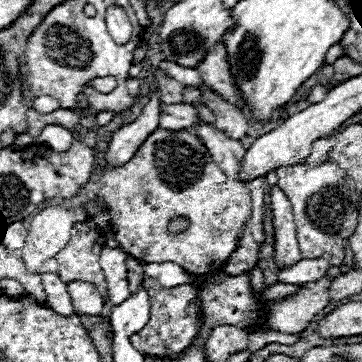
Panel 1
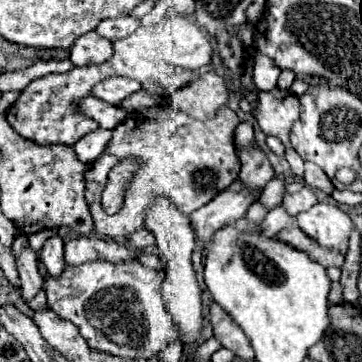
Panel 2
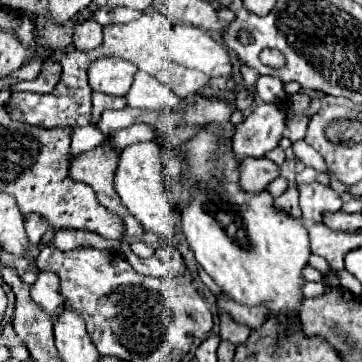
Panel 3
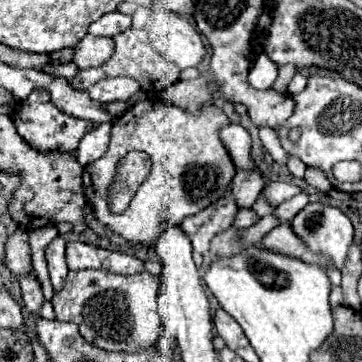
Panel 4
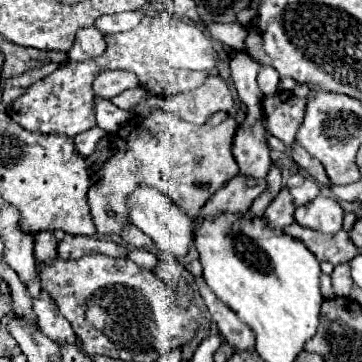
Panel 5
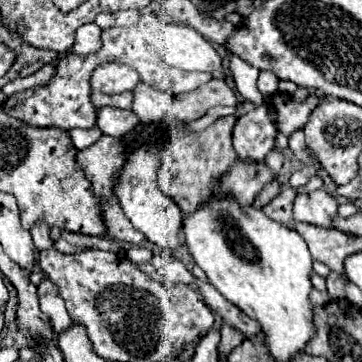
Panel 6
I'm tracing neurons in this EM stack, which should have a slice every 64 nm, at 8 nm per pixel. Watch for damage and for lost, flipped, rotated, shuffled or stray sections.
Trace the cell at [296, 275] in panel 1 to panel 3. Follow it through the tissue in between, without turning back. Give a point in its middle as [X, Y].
[36, 227]

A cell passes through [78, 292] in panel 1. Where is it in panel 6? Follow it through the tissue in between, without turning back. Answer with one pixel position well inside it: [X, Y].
[89, 38]

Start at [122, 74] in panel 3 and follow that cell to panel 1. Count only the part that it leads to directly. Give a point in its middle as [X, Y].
[114, 262]

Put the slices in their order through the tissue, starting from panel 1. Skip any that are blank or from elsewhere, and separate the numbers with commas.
1, 4, 2, 5, 6, 3

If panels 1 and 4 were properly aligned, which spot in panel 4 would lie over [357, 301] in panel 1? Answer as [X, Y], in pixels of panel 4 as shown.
[18, 315]

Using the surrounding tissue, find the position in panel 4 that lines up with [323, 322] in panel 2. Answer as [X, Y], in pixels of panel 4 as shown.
[320, 321]

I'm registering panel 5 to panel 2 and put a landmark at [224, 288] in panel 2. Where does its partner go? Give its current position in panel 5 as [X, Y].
[223, 288]

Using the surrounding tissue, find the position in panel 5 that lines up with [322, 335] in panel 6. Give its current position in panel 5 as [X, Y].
[320, 326]

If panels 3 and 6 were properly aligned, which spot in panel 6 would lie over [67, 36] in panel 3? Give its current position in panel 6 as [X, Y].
[67, 36]

